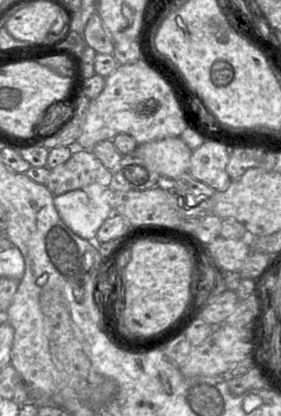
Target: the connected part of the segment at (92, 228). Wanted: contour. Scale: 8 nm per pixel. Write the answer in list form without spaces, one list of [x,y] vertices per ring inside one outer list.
[[[91,184],[54,196],[54,206],[61,220],[77,236],[96,239],[102,224],[113,214],[113,187]]]

